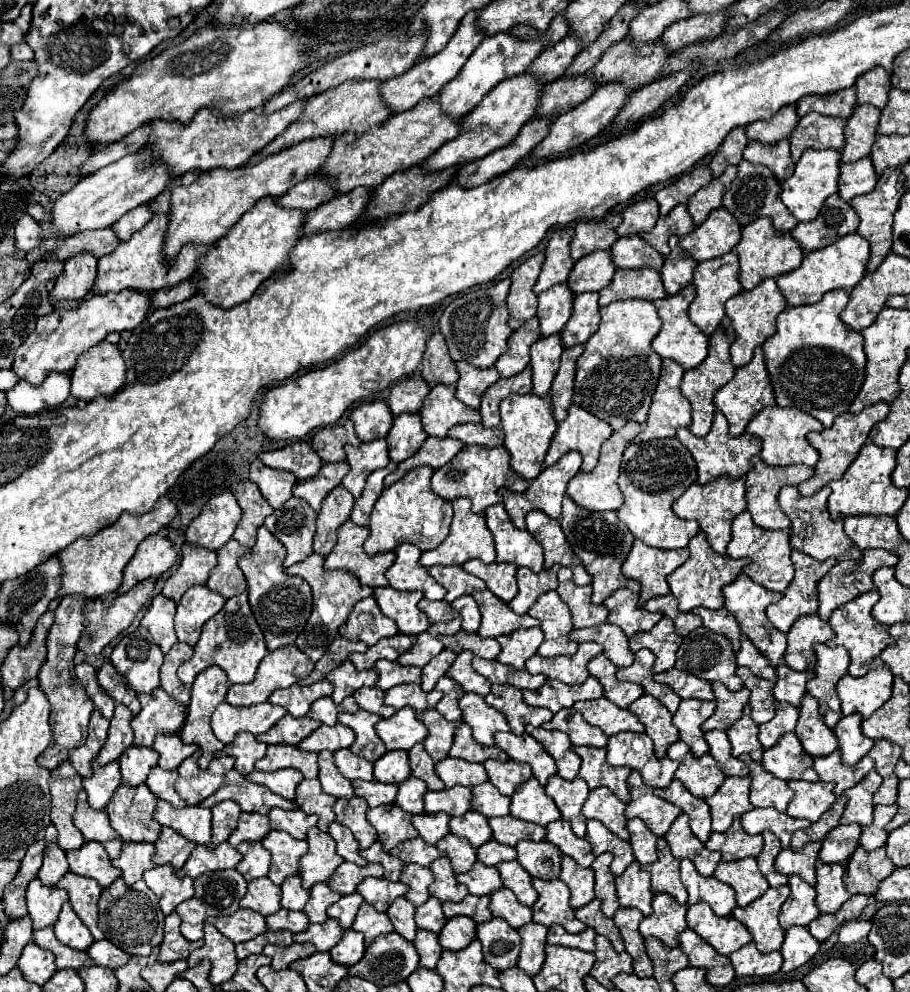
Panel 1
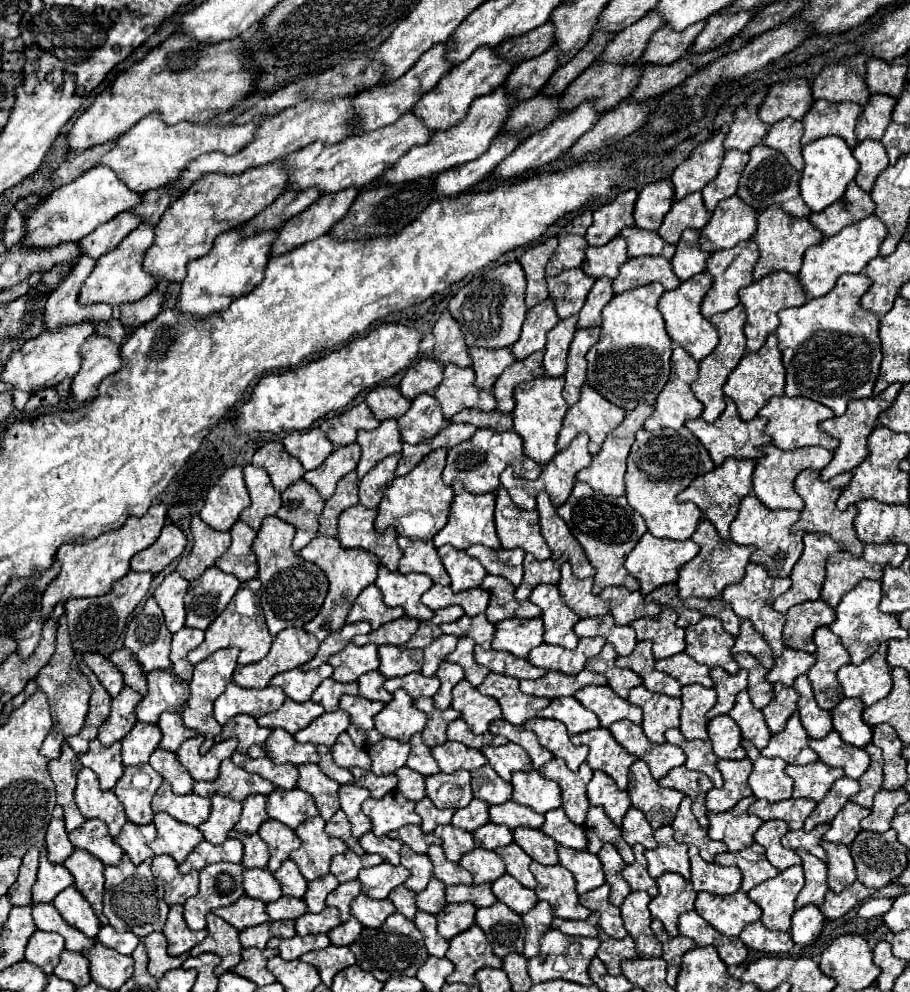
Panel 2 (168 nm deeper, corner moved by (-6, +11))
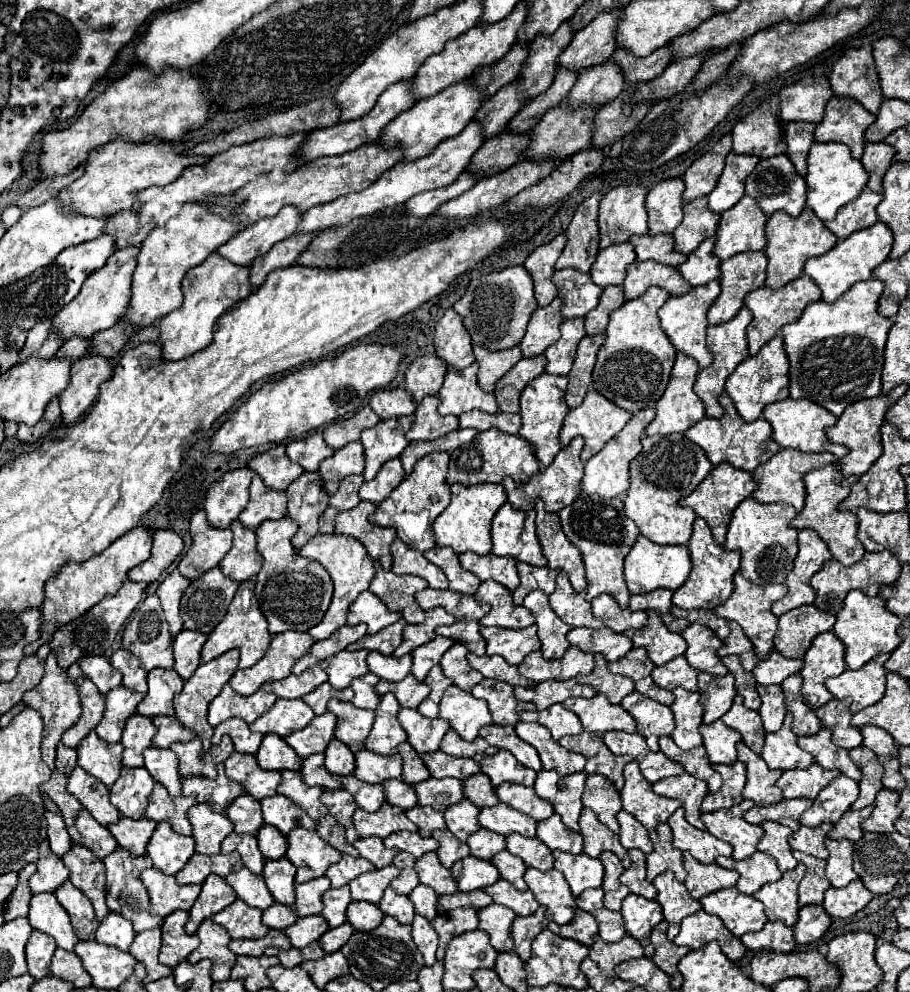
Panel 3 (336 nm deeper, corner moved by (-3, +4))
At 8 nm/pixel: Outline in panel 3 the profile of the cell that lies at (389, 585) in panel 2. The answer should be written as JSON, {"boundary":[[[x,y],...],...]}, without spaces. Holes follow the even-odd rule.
{"boundary":[[[377,569],[369,591],[375,593],[389,611],[401,611],[407,623],[423,623],[425,613],[415,601],[415,593],[427,587],[425,579],[415,575],[395,575],[393,571]]]}

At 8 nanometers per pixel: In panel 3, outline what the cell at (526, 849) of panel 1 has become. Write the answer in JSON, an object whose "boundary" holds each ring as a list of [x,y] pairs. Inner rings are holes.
{"boundary":[[[511,833],[509,837],[505,837],[505,843],[507,843],[507,851],[521,857],[527,867],[535,867],[539,871],[553,869],[553,855],[549,847],[537,837],[529,839],[519,833]]]}

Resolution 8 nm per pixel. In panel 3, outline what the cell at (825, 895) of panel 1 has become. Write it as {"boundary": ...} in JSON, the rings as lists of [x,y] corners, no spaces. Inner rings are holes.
{"boundary":[[[827,839],[825,847],[829,849],[829,859],[827,859],[827,879],[831,881],[833,887],[841,889],[847,887],[857,873],[853,871],[853,843],[851,841],[833,841]]]}

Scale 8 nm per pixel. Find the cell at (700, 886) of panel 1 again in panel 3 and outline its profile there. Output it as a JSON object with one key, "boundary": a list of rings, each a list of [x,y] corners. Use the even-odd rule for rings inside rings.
{"boundary":[[[683,853],[683,867],[687,871],[685,887],[689,889],[693,899],[701,899],[725,887],[733,887],[739,879],[737,871],[719,867],[717,863],[699,863],[691,853]]]}

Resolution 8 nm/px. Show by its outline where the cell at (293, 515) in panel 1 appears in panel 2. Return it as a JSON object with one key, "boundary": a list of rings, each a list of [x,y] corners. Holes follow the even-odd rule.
{"boundary":[[[298,480],[282,494],[282,506],[276,516],[296,528],[292,542],[294,552],[302,550],[318,536],[318,518],[324,508],[324,498],[308,482]]]}

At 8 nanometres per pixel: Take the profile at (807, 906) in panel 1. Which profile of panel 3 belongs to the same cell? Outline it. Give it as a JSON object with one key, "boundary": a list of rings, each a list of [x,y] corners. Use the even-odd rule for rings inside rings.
{"boundary":[[[795,851],[795,859],[807,867],[807,873],[799,883],[799,905],[823,903],[823,895],[831,887],[829,879],[825,877],[825,861],[799,851]]]}

